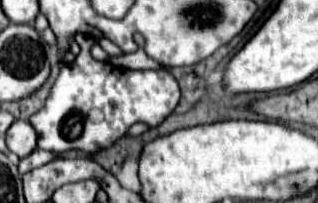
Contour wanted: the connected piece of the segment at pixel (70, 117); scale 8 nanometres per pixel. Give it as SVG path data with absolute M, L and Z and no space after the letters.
M77 34L74 39L80 45L80 54L74 62L60 68L46 104L30 118L30 124L38 132L38 148L50 152L82 150L94 154L102 148L110 148L132 124L144 122L154 128L176 108L180 88L172 74L166 70L128 70L98 62L90 56L94 39L83 34Z

